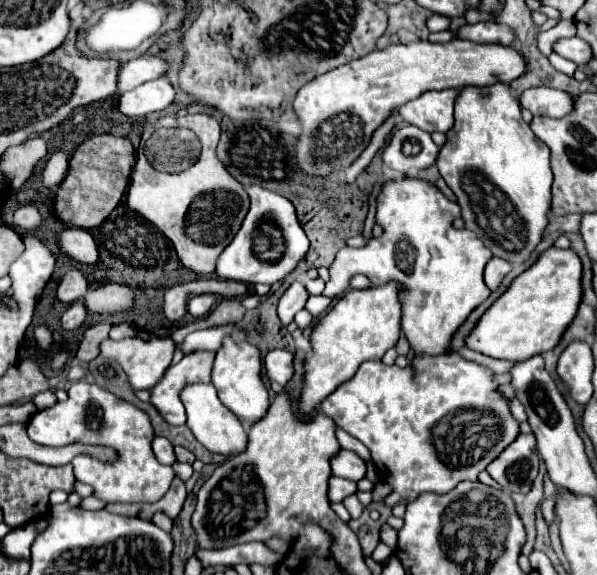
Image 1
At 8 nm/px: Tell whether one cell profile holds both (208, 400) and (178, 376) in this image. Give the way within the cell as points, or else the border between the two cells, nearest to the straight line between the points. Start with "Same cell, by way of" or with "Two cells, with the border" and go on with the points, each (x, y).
Two cells, with the border (186, 425), (186, 410), (183, 401), (181, 400), (181, 392), (187, 386), (190, 386), (194, 383), (212, 383)

